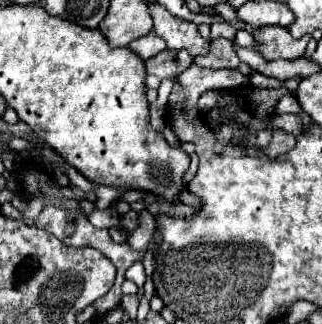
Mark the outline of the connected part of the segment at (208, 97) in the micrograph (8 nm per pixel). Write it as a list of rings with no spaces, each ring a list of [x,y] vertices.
[[[205,92],[205,94],[199,98],[197,108],[199,108],[199,112],[209,112],[215,104],[217,104],[217,92]]]

